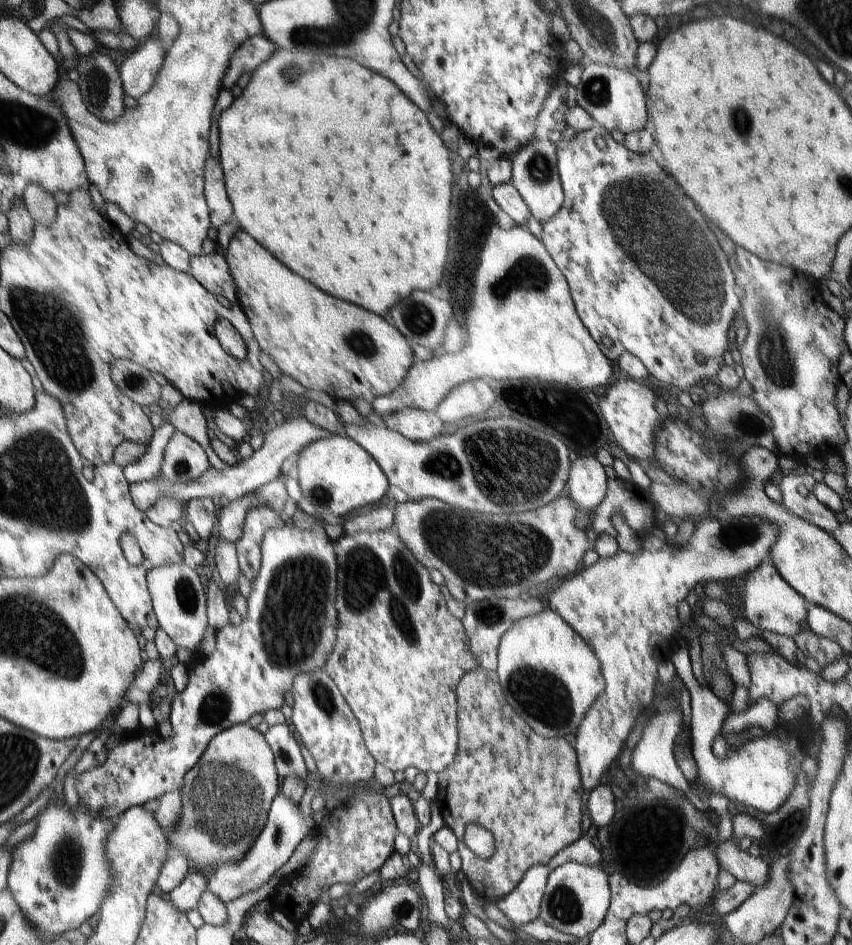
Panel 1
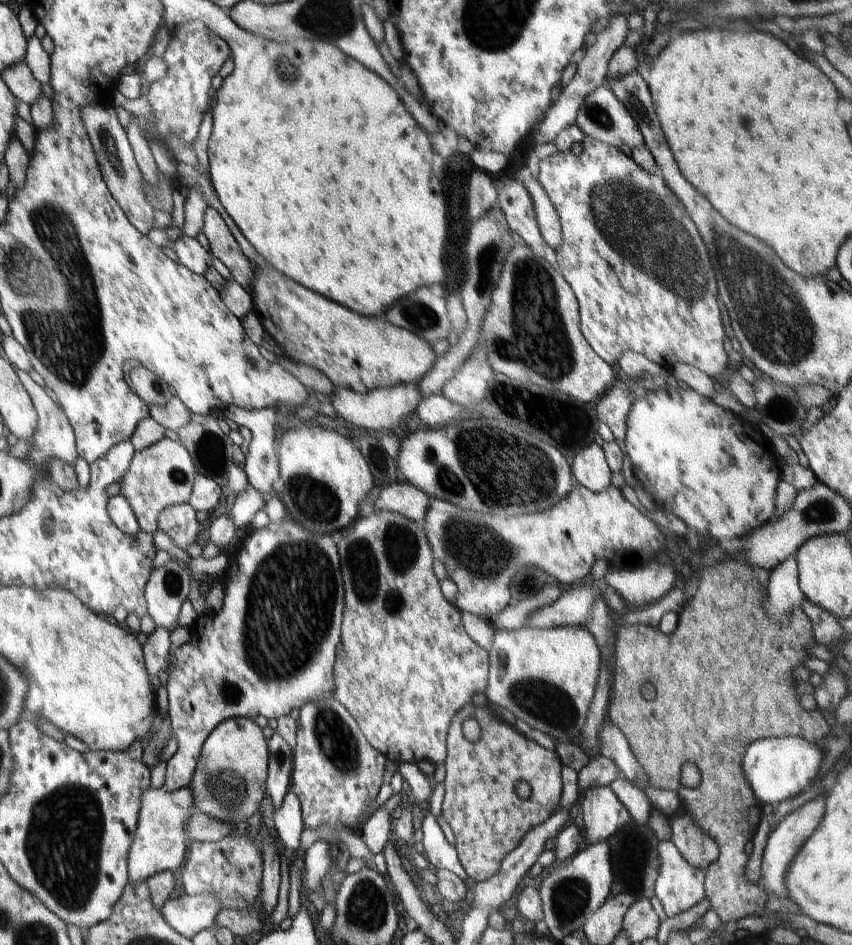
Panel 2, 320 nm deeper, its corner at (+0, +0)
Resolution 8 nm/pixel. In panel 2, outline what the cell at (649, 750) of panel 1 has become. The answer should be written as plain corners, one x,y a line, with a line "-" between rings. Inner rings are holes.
598,755
577,772
577,788
587,791
592,787
605,787
622,778
619,768
612,759

